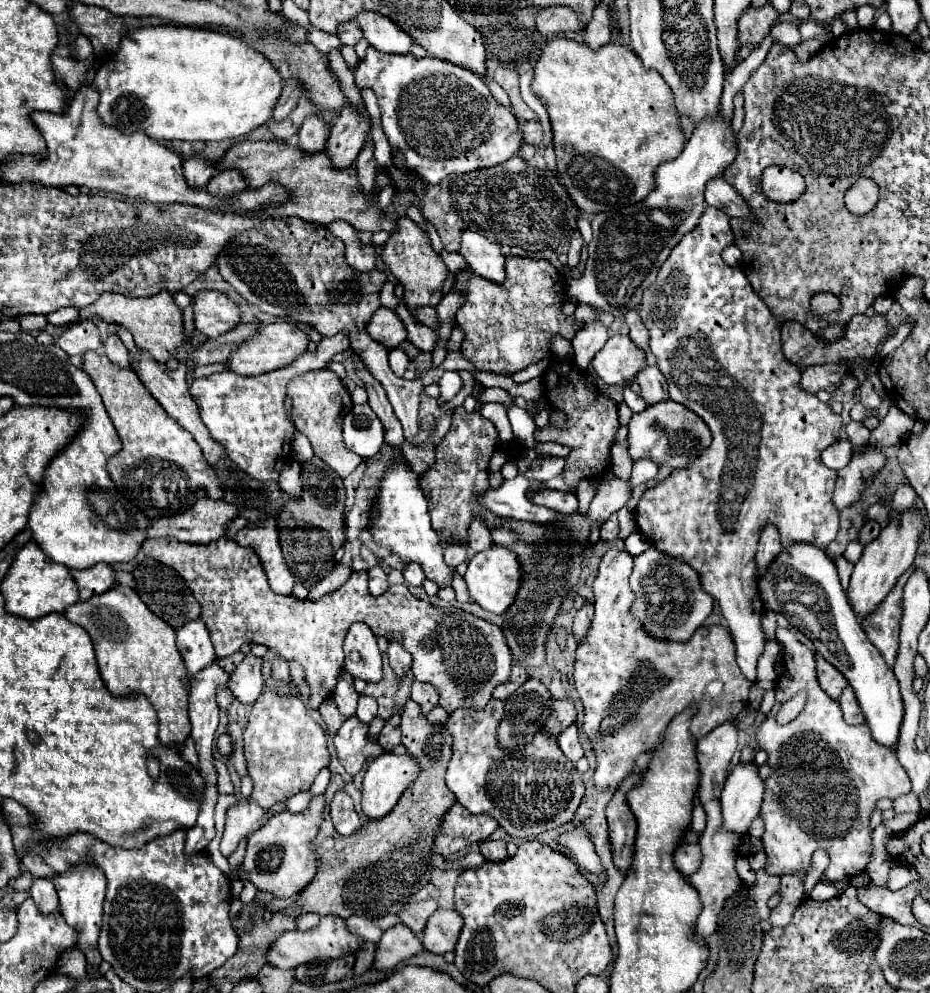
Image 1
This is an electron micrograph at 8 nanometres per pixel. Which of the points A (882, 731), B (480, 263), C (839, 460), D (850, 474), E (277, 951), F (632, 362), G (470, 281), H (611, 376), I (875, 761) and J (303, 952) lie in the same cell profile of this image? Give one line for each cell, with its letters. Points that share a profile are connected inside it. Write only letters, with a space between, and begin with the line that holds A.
A
B
C
D
E J
F H
G
I

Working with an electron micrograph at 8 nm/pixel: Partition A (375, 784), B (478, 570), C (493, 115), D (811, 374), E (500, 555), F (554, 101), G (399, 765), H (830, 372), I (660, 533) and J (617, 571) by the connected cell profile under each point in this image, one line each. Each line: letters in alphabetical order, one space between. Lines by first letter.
A G
B E
C
D H
F
I
J

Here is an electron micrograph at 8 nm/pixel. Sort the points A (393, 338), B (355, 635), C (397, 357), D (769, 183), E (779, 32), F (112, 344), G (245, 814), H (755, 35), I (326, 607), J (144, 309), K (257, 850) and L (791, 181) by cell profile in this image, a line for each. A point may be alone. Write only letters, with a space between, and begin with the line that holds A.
A
B
C
D L
E
F
G
H
I
J
K

